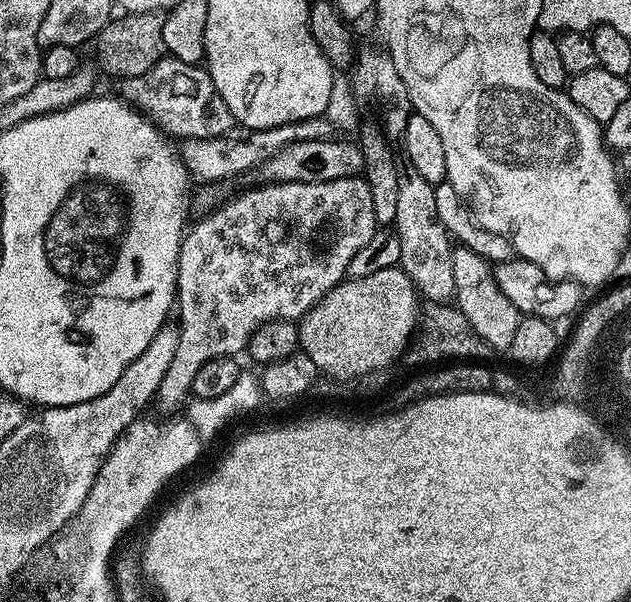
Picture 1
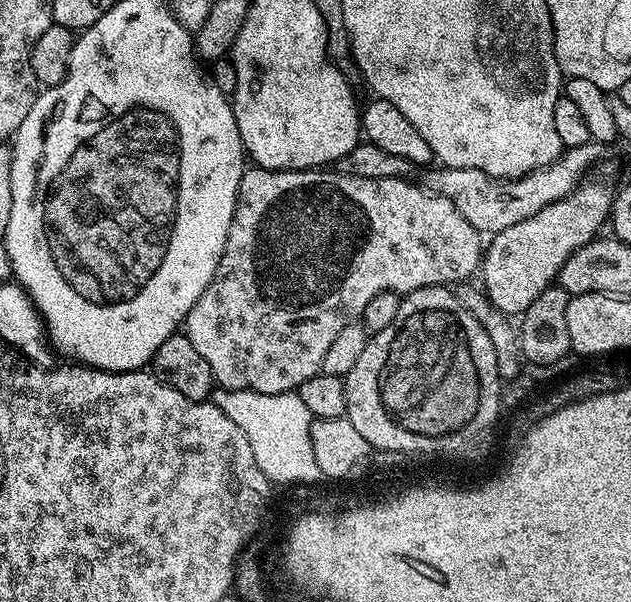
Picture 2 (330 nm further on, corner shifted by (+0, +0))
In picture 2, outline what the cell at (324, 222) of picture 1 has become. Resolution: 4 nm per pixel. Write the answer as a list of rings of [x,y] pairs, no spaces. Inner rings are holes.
[[[255,166],[245,167],[240,185],[236,191],[236,209],[232,214],[230,230],[226,234],[226,246],[222,250],[222,258],[218,262],[218,270],[206,286],[206,290],[194,302],[188,311],[186,334],[190,342],[194,342],[194,350],[206,358],[212,371],[212,379],[221,388],[230,392],[257,392],[258,394],[282,394],[299,389],[300,384],[317,375],[326,352],[333,345],[334,338],[341,333],[347,324],[359,321],[366,310],[366,302],[379,292],[395,292],[407,294],[419,288],[437,286],[455,286],[469,279],[472,271],[482,264],[482,233],[474,230],[458,210],[454,210],[454,202],[450,198],[442,198],[442,194],[434,194],[429,188],[419,183],[411,184],[408,178],[358,178],[347,176],[339,170],[305,170],[302,172],[270,172]]]

